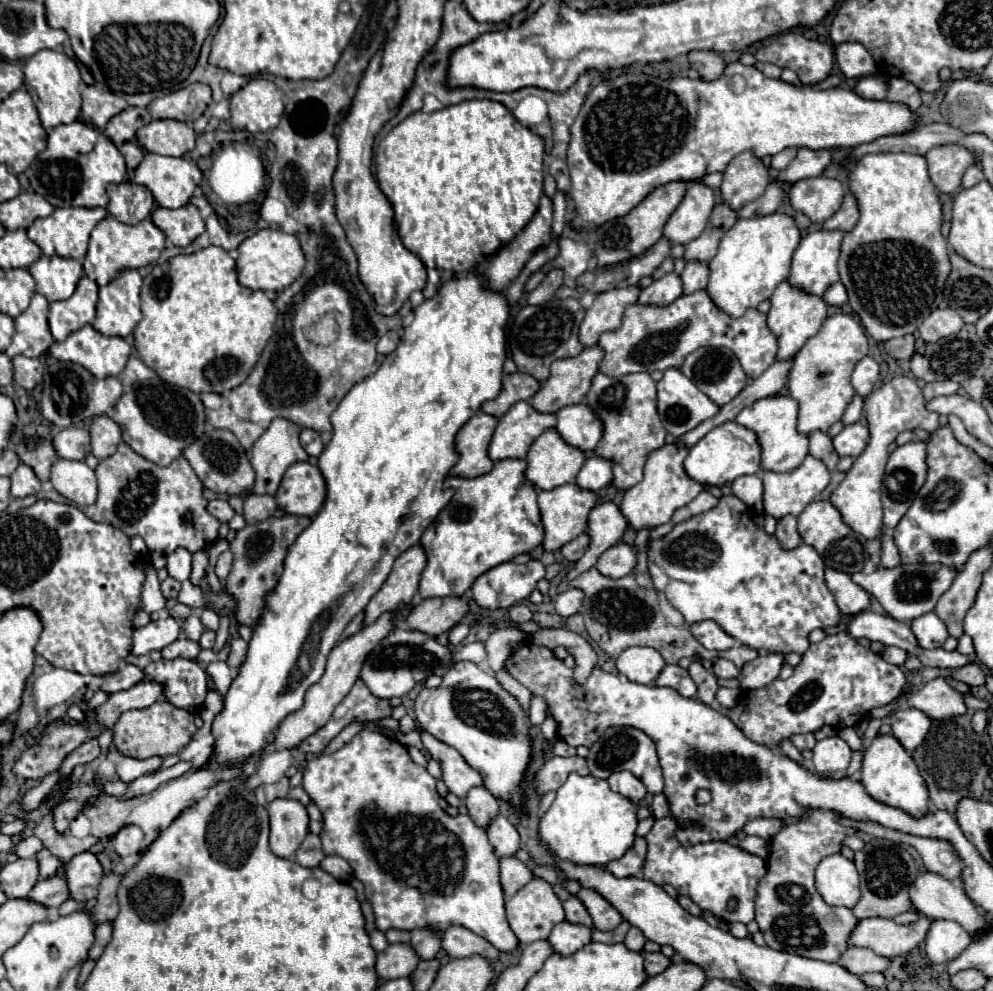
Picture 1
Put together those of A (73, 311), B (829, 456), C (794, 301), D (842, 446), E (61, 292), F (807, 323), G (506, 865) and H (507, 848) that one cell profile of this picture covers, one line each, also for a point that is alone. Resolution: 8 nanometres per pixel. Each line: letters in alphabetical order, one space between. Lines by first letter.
A
B
C F
D
E
G
H

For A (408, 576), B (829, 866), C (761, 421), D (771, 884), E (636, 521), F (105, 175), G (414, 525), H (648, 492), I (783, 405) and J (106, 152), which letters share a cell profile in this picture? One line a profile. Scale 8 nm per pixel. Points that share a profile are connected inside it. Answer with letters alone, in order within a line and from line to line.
A
B
C I
D
E H
F J
G

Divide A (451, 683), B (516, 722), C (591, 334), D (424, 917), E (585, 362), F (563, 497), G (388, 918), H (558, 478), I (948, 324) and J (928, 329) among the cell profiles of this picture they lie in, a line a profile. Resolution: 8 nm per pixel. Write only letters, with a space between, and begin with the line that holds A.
A B
C
D G
E
F
H
I J

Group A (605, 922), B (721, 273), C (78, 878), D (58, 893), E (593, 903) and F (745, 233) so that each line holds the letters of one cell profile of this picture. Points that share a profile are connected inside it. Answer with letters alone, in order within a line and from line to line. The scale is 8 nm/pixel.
A E
B F
C
D

